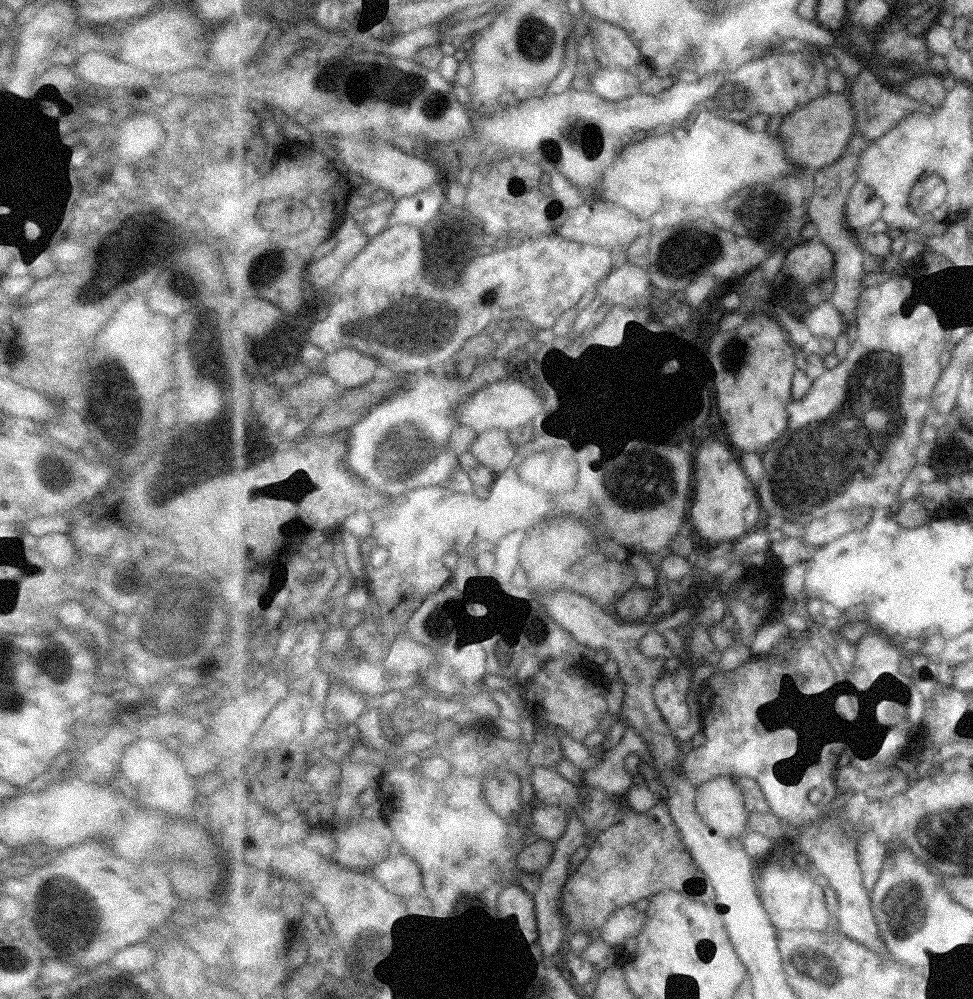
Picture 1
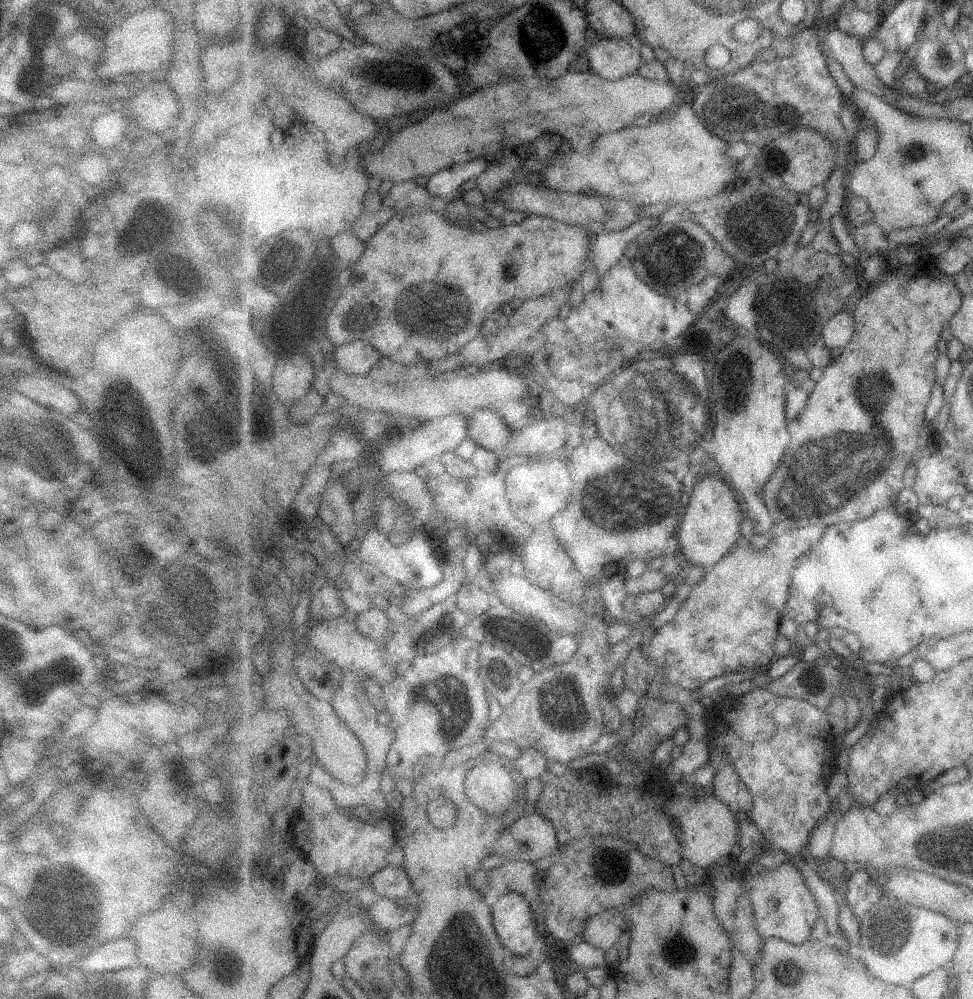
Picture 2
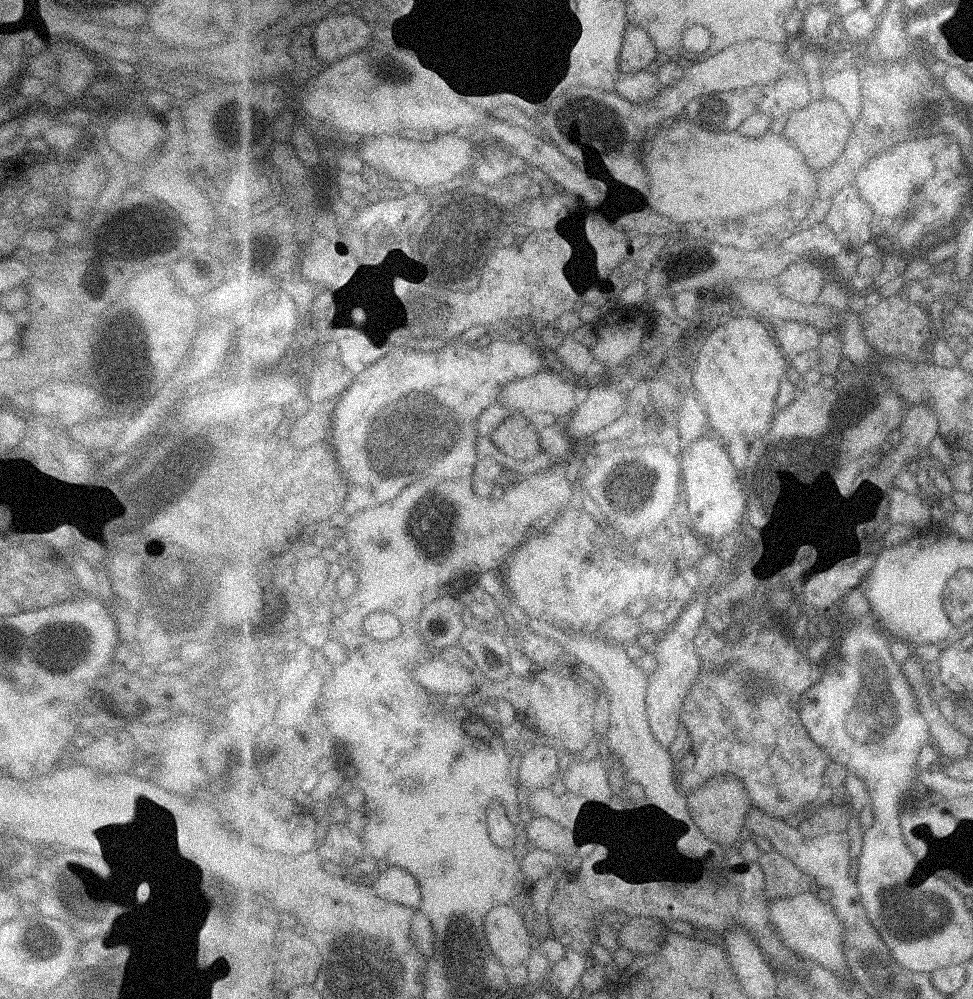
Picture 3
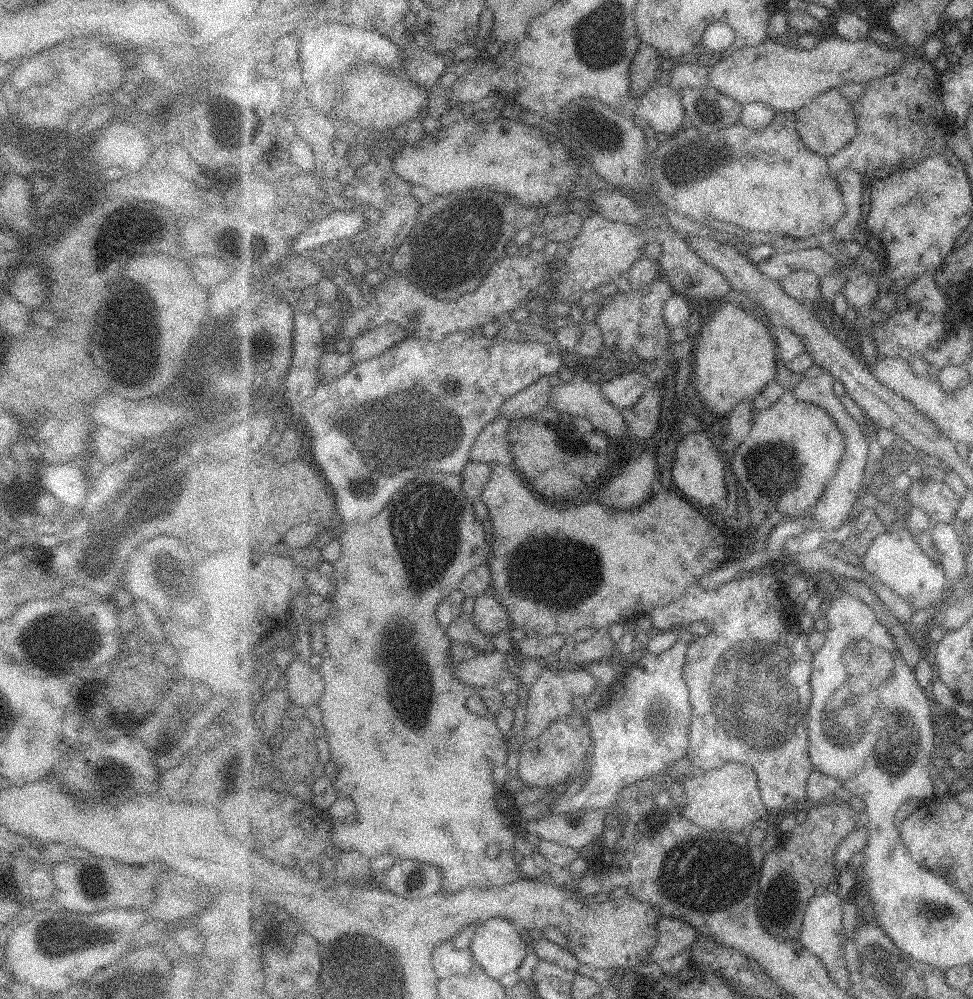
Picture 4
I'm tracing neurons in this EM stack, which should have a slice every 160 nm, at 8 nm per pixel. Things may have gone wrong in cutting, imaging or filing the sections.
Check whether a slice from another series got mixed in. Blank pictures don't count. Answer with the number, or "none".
none

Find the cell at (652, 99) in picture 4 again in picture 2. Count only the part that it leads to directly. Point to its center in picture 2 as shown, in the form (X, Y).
(614, 59)

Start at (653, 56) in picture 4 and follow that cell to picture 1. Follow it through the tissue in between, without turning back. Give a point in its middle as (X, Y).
(613, 47)

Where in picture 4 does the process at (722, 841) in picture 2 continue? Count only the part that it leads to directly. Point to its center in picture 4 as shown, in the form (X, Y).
(726, 800)

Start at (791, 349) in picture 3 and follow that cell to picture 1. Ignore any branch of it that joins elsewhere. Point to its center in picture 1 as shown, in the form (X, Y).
(825, 321)

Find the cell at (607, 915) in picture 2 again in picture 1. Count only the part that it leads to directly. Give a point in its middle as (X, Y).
(628, 922)

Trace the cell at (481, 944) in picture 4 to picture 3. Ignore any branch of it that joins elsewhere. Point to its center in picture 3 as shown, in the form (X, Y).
(510, 937)

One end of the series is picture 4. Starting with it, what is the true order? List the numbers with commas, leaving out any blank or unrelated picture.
4, 3, 1, 2

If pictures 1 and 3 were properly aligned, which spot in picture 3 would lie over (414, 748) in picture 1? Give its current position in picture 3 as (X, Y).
(406, 761)

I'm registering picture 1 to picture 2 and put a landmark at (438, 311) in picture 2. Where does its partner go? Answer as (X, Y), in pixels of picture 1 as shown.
(430, 324)

